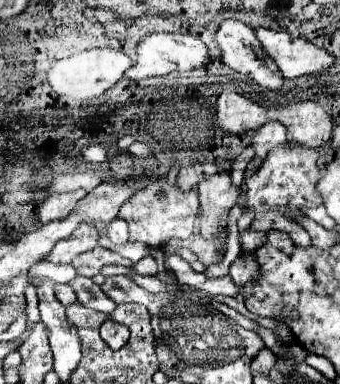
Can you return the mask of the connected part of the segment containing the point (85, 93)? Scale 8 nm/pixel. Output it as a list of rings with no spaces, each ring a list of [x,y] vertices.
[[[91,49],[91,51],[83,51],[73,57],[57,61],[53,65],[53,69],[49,71],[47,79],[57,95],[65,95],[65,97],[77,99],[81,103],[87,103],[87,101],[103,95],[107,89],[111,89],[131,65],[133,65],[133,61],[125,53],[119,53],[113,49]]]

